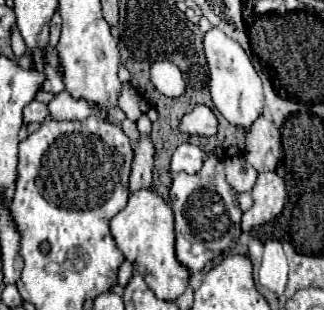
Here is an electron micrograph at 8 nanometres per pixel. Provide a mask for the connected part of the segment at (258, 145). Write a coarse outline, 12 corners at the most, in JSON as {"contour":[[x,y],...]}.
{"contour":[[260,115],[246,131],[244,155],[256,171],[282,158],[280,129]]}

